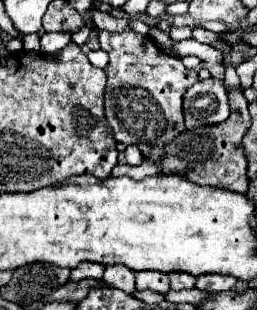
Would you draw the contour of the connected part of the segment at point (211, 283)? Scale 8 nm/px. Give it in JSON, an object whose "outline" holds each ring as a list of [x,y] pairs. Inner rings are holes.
{"outline":[[[200,275],[196,277],[196,287],[202,291],[210,293],[220,293],[220,291],[230,291],[236,285],[238,279],[228,277],[228,275]]]}

